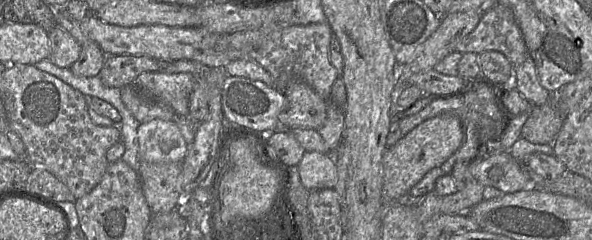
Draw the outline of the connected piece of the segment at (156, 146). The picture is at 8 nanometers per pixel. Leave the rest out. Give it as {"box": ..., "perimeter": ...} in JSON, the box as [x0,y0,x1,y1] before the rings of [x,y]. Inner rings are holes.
{"box":[138,119,189,162],"perimeter":[[[153,119],[138,127],[140,162],[182,162],[189,144],[173,120]]]}

